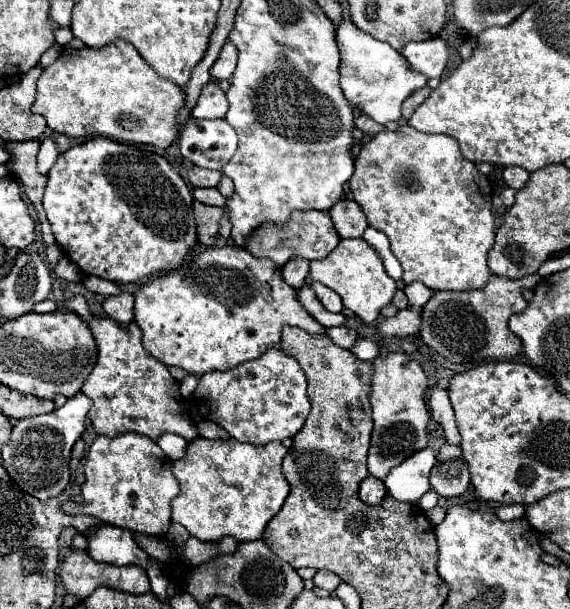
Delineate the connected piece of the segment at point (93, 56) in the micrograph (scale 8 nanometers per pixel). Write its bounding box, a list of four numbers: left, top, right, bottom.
[33,40,183,148]

